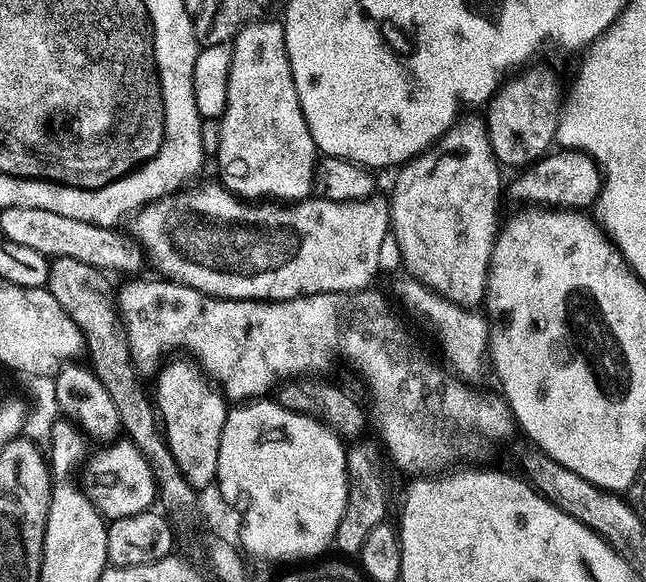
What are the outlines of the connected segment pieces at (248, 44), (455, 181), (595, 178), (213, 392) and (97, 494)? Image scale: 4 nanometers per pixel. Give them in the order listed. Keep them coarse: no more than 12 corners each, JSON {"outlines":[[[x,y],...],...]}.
{"outlines":[[[279,19],[231,41],[214,155],[241,198],[303,200],[318,149]],[[461,115],[395,173],[403,271],[486,300],[501,165]],[[578,148],[549,151],[506,192],[534,206],[584,210],[603,188]],[[199,363],[166,365],[154,407],[191,488],[216,484],[225,397]],[[127,438],[82,464],[82,491],[108,522],[149,511],[158,489]]]}

